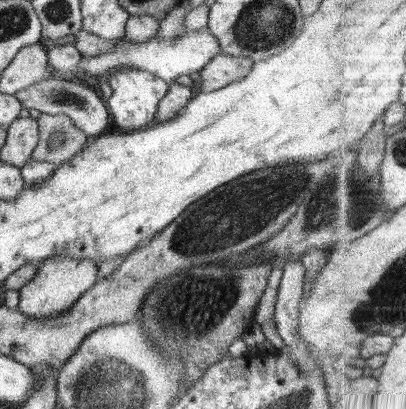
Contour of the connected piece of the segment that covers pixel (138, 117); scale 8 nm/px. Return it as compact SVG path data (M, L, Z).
M116 69L105 79L113 92L107 102L108 112L118 131L134 132L153 124L158 103L168 92L170 84L154 73L140 69Z

